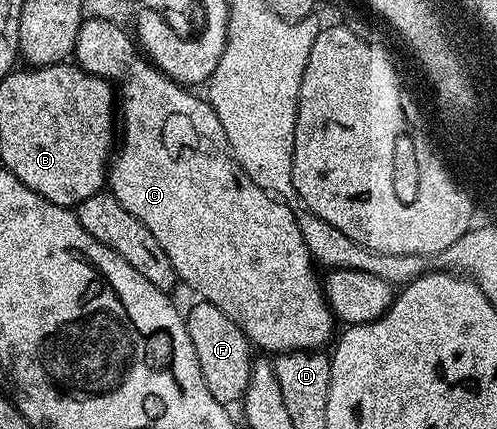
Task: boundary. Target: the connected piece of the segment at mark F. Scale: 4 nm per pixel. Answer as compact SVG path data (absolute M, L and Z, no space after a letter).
M197 299L196 305L186 312L186 323L190 342L194 342L194 354L198 354L198 366L202 370L202 378L206 382L206 390L222 405L243 401L244 392L250 383L250 370L254 359L254 348L248 335L242 331L218 306L208 300Z

